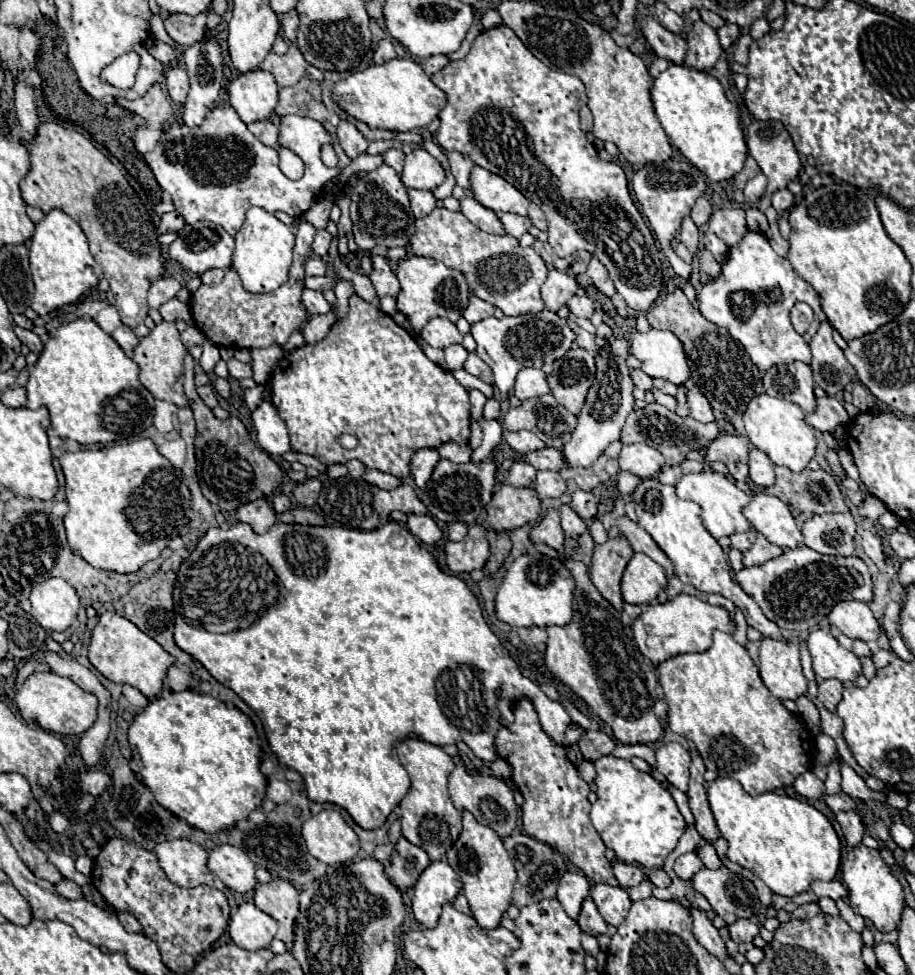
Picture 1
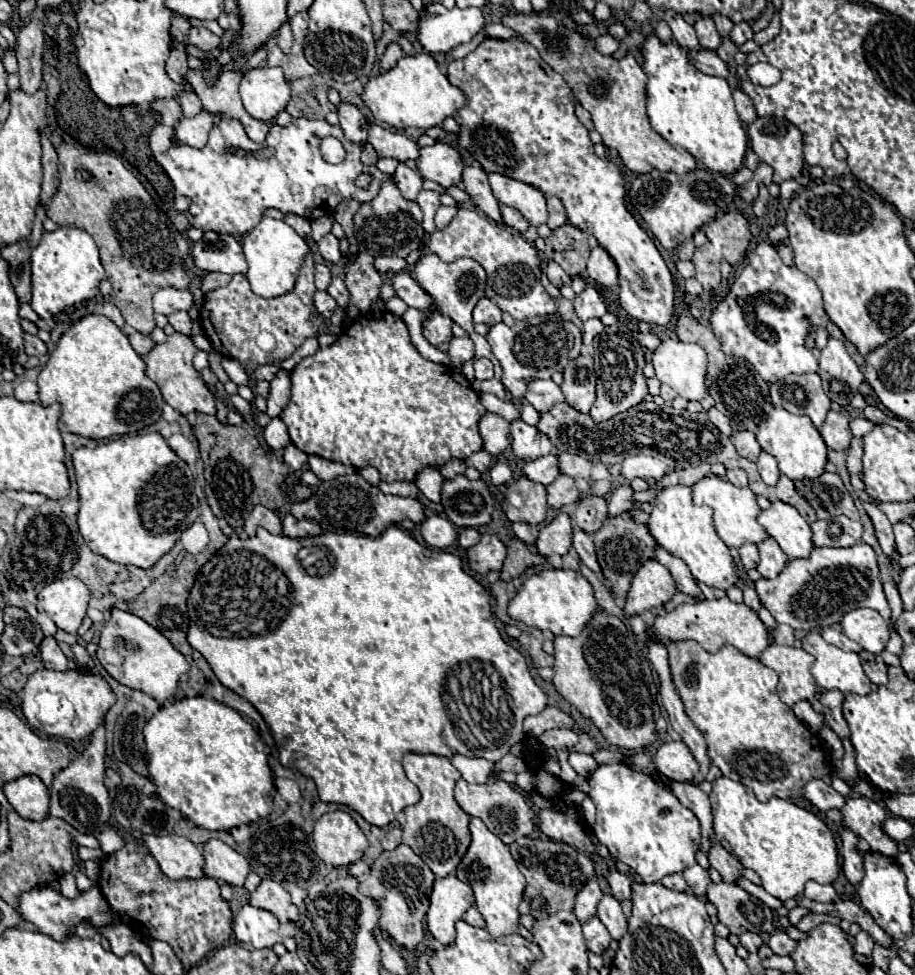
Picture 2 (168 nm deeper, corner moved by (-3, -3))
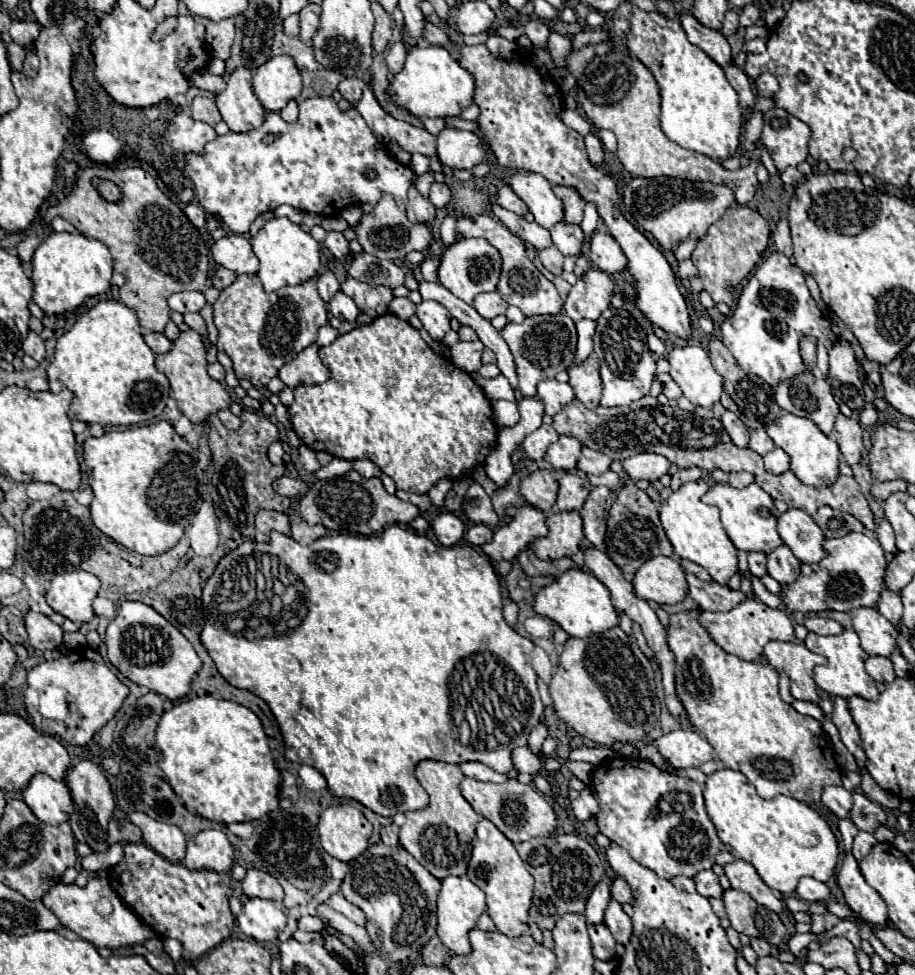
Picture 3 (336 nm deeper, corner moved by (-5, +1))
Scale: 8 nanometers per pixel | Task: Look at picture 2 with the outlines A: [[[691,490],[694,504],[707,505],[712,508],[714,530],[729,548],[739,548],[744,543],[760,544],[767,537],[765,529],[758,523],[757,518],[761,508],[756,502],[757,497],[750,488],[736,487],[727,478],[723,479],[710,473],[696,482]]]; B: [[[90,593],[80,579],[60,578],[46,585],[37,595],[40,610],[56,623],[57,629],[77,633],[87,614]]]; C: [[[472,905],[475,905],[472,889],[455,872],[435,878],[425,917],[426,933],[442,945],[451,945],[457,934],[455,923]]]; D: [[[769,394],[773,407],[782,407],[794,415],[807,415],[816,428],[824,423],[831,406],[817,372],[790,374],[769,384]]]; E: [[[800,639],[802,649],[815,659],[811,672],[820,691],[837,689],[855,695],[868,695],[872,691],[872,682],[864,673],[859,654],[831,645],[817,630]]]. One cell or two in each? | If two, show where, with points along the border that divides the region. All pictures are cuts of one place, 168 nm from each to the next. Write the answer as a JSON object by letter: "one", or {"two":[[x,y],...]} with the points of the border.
{"A":"one","B":"one","C":"one","D":"one","E":"one"}

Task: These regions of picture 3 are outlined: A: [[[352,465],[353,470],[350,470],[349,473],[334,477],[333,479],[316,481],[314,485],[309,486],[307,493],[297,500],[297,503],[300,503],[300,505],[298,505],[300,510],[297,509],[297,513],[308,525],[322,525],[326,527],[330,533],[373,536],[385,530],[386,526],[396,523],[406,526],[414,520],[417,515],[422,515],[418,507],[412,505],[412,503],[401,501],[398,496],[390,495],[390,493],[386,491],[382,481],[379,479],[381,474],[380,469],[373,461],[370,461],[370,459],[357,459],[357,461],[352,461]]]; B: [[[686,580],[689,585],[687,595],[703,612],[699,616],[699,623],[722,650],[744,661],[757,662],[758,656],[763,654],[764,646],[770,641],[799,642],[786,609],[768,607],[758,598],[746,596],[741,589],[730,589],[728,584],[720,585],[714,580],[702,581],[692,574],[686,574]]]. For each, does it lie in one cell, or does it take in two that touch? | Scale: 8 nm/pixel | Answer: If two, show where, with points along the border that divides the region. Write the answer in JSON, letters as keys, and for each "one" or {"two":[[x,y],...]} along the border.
{"A":{"two":[[353,470],[365,478],[378,478]]},"B":{"two":[[750,597],[743,599],[728,610],[705,610],[703,612]]}}

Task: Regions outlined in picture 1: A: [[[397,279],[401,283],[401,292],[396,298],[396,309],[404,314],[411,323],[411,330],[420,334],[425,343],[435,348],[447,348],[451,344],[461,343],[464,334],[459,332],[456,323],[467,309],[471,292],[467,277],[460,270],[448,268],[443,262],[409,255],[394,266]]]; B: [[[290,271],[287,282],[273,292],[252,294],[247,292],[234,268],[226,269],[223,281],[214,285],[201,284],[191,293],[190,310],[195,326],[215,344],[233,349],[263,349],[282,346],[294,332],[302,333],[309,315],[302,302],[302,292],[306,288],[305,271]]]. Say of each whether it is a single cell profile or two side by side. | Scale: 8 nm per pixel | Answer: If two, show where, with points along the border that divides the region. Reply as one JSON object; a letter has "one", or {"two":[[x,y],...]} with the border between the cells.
{"A":{"two":[[455,323],[446,317],[436,316],[422,328],[420,333]]},"B":"one"}

